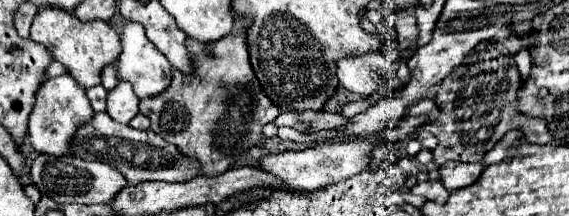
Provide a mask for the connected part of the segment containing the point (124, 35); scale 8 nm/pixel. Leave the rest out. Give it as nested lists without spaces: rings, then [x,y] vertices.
[[[125,22],[123,32],[121,32],[121,42],[123,42],[123,52],[117,62],[119,82],[131,82],[135,96],[139,100],[165,92],[165,88],[171,84],[173,66],[169,66],[169,60],[153,46],[153,42],[149,42],[143,26],[139,22]]]

